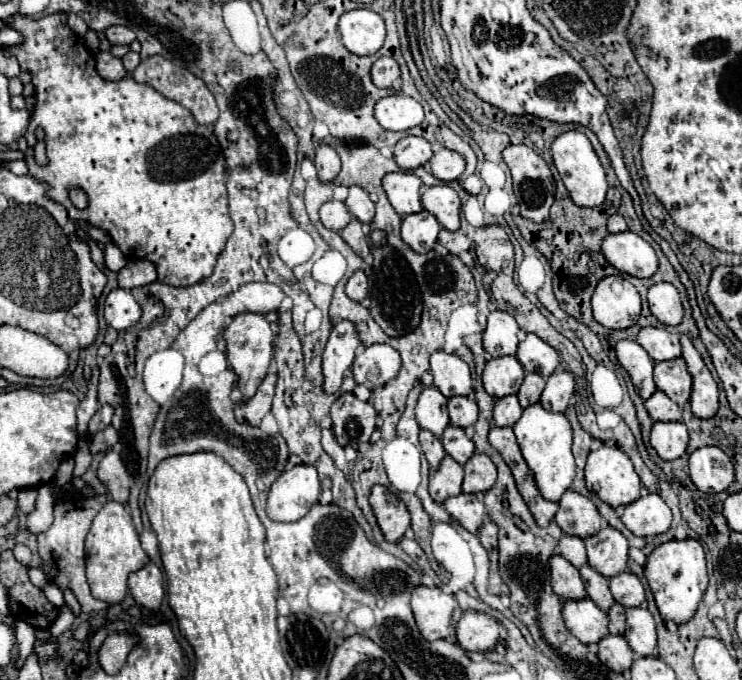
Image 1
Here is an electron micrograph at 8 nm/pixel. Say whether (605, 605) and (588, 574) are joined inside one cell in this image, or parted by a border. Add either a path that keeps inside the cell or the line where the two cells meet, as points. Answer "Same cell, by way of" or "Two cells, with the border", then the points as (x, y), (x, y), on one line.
Same cell, by way of (594, 582)

